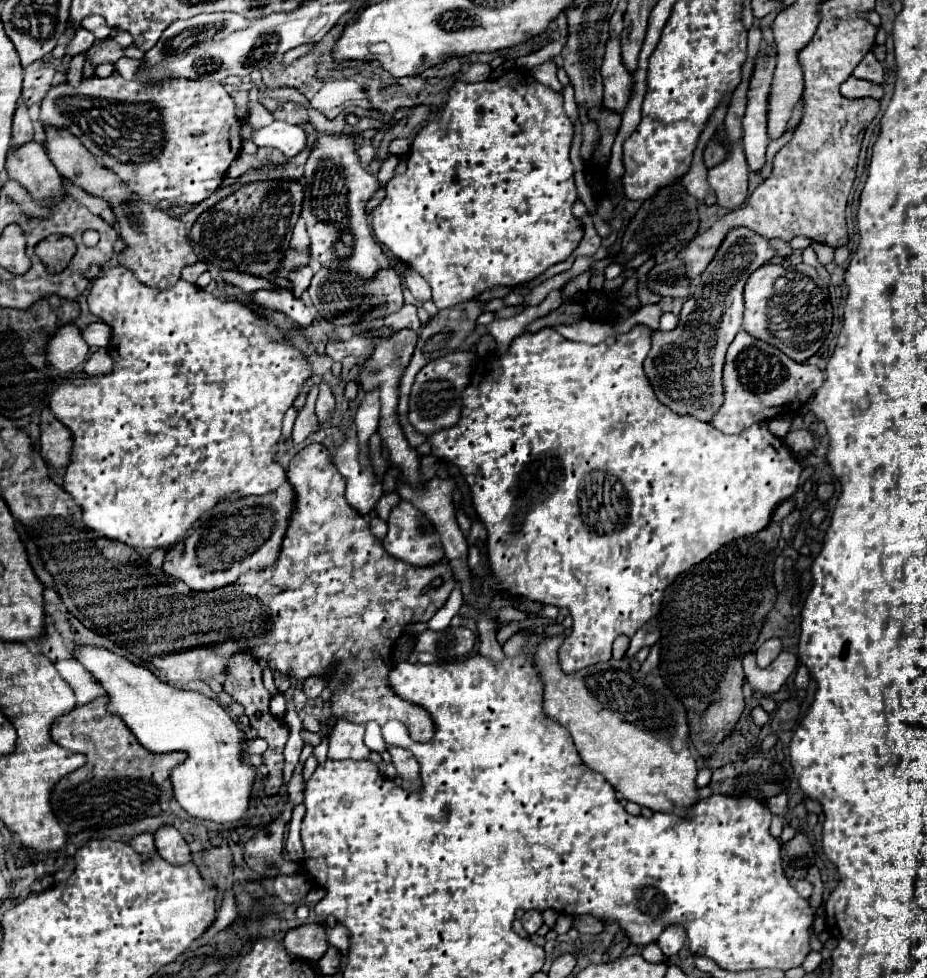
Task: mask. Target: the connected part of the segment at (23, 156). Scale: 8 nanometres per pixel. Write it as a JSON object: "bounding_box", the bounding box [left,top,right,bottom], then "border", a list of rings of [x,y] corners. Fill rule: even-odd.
{"bounding_box":[7,141,67,201],"border":[[[27,141],[19,149],[7,153],[7,173],[19,181],[37,201],[53,201],[67,193],[55,165],[45,153],[45,147],[37,141]]]}

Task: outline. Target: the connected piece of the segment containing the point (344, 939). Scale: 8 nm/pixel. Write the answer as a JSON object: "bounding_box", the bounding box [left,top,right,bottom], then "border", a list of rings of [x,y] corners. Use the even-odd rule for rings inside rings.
{"bounding_box":[329,925,349,955],"border":[[[335,925],[329,931],[329,943],[345,955],[347,949],[349,949],[349,933],[347,933],[347,929],[343,929],[343,925]]]}

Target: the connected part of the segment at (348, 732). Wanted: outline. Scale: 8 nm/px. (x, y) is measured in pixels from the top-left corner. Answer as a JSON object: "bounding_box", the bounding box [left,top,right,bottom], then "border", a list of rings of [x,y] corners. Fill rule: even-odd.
{"bounding_box":[329,719,369,759],"border":[[[339,719],[329,733],[329,759],[369,759],[369,749],[363,743],[365,727],[347,719]]]}

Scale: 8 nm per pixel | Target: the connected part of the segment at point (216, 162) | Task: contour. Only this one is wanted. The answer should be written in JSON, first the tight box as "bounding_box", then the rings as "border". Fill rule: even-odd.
{"bounding_box":[39,73,241,209],"border":[[[119,73],[107,79],[97,75],[83,77],[77,87],[61,83],[49,89],[41,101],[39,121],[43,127],[69,129],[81,143],[101,161],[103,167],[117,173],[129,189],[133,189],[145,201],[171,201],[183,203],[191,209],[205,201],[223,181],[233,159],[241,153],[241,121],[235,117],[235,101],[221,83],[187,81],[177,77],[171,81],[159,81],[159,85],[139,85],[139,81],[125,81]]]}

